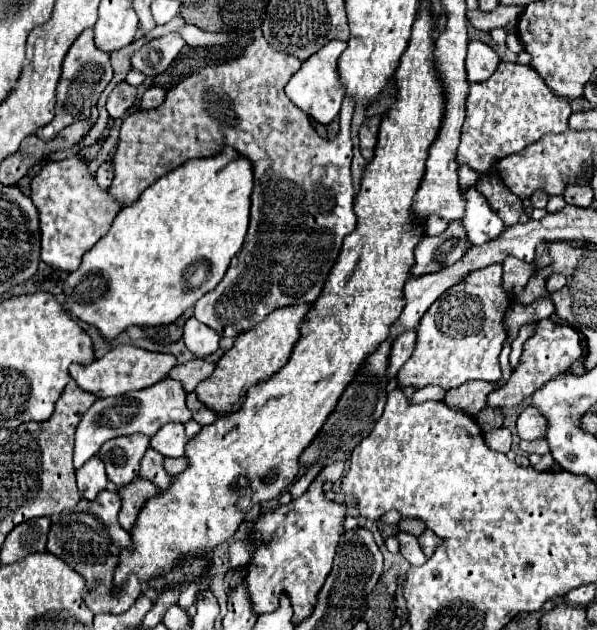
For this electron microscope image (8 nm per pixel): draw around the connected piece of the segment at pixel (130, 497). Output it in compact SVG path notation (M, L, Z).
M135 478L135 482L123 486L123 490L119 490L121 494L121 512L119 512L119 524L131 534L131 526L135 524L137 512L143 508L143 502L147 502L147 498L153 498L159 494L157 486L143 480L143 478Z

